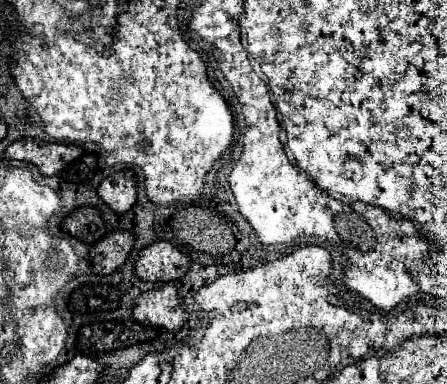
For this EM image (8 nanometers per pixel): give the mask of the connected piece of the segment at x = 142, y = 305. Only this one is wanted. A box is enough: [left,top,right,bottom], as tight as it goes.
[131,284,185,330]

